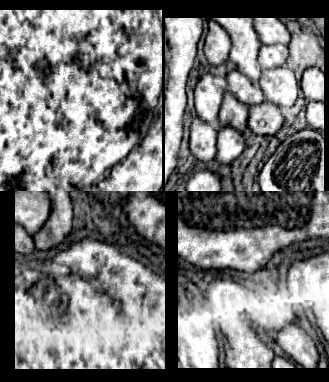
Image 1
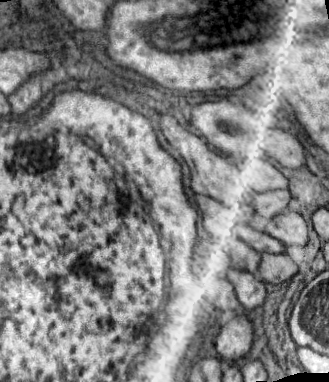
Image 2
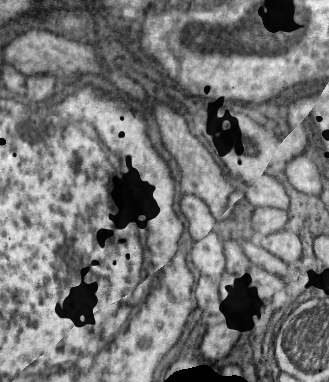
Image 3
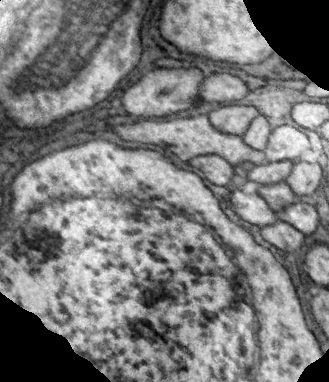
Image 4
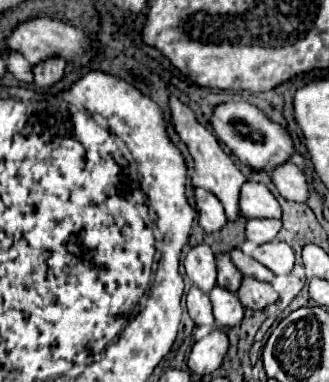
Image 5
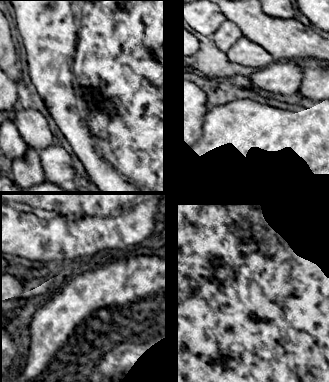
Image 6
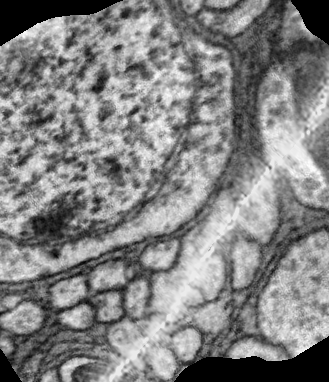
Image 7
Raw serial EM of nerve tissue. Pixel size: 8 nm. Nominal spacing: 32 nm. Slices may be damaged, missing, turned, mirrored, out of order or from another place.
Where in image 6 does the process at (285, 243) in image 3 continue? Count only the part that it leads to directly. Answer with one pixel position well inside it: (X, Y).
(205, 17)

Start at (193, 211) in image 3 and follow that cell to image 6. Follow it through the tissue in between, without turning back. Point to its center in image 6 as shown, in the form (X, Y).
(274, 2)

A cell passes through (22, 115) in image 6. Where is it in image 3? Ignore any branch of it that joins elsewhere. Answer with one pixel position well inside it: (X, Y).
(207, 293)

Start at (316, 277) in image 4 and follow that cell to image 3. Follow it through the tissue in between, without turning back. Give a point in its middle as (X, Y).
(219, 341)

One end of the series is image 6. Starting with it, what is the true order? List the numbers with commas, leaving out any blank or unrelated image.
6, 7, 1, 4, 2, 5, 3

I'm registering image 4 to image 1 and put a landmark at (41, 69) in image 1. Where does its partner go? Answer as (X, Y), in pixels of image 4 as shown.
(135, 332)

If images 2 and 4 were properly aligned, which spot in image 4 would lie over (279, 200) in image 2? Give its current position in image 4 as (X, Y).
(259, 128)

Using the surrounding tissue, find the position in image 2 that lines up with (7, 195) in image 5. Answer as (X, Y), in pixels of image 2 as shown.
(7, 231)

